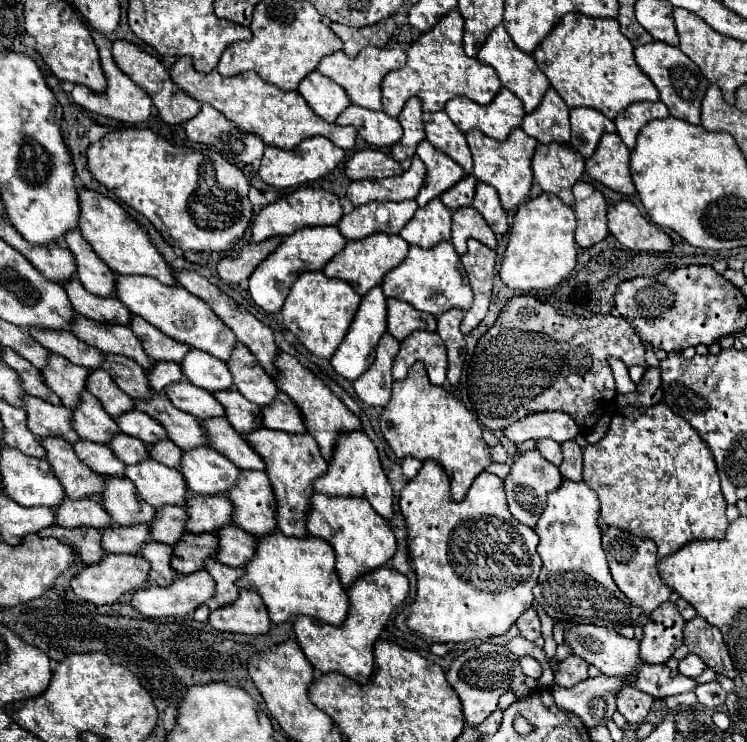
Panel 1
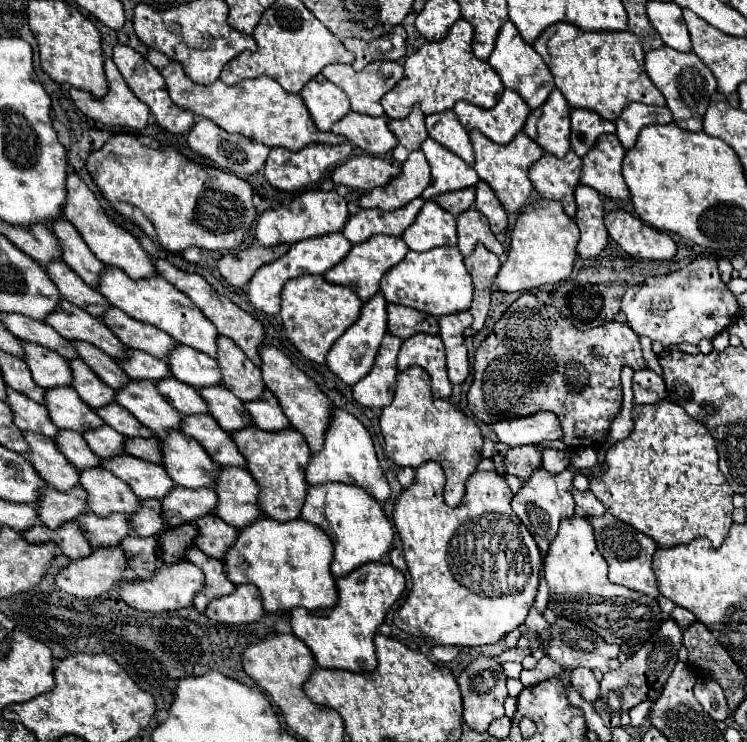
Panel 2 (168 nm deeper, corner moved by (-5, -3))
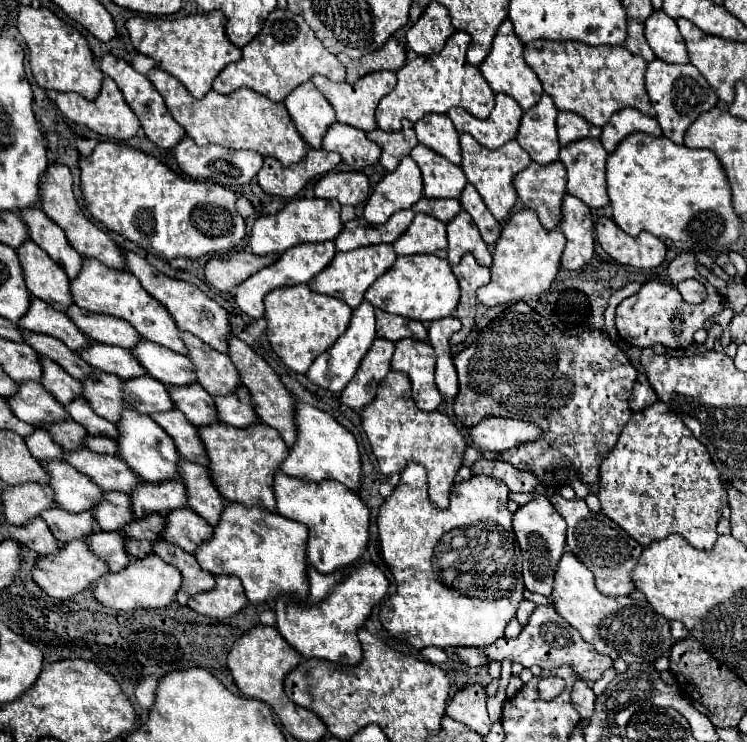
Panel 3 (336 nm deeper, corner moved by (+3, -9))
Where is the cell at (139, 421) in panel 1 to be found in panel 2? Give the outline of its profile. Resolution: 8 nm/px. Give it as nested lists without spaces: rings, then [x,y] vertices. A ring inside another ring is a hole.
[[[111,403],[111,405],[105,405],[101,409],[97,409],[99,417],[109,425],[113,427],[115,431],[123,433],[125,437],[133,439],[133,437],[151,437],[153,431],[145,429],[125,407],[117,405],[117,403]]]

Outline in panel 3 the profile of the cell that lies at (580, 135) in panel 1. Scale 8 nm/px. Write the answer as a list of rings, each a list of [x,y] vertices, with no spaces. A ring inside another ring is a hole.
[[[559,111],[557,133],[559,133],[559,143],[565,147],[565,145],[569,145],[577,139],[583,139],[583,137],[599,137],[601,129],[591,125],[589,121],[585,121],[581,115]]]

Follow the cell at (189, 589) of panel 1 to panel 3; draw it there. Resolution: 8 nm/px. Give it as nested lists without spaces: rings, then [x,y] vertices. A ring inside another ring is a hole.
[[[147,555],[145,559],[131,559],[129,567],[125,567],[125,571],[119,571],[119,573],[109,571],[101,579],[97,579],[93,597],[101,605],[105,605],[109,609],[117,609],[117,611],[161,609],[175,601],[179,587],[181,587],[181,573],[177,571],[177,567],[165,563],[157,555]]]

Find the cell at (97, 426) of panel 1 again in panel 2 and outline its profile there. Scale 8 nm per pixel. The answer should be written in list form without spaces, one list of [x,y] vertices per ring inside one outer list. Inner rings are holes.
[[[73,387],[47,389],[45,407],[51,415],[51,421],[59,429],[85,433],[89,429],[99,429],[99,425],[105,425],[101,423],[101,417],[97,417],[97,411],[85,405]]]

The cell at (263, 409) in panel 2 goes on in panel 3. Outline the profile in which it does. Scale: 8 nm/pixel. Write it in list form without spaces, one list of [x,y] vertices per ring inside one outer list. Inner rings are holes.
[[[239,385],[231,395],[227,397],[213,397],[217,407],[217,417],[221,423],[233,425],[233,427],[247,427],[251,423],[257,423],[257,415],[251,405],[251,397],[247,387]]]

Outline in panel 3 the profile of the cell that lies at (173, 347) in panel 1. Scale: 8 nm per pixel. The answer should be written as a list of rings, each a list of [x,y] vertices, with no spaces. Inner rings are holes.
[[[69,305],[65,313],[79,327],[79,331],[83,331],[89,339],[97,343],[119,345],[123,349],[129,349],[141,339],[137,331],[133,331],[133,327],[129,327],[129,323],[125,323],[123,319],[81,311],[77,305]]]

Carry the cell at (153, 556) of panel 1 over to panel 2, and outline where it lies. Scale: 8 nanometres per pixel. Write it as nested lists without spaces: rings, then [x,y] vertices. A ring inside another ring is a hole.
[[[125,537],[121,547],[127,555],[129,569],[137,573],[139,579],[151,579],[157,573],[157,539],[155,537]]]

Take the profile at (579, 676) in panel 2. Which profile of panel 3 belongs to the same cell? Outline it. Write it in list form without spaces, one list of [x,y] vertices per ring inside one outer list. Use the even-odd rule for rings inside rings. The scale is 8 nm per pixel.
[[[583,679],[575,681],[575,685],[573,685],[573,693],[571,693],[571,701],[573,701],[573,707],[579,711],[579,715],[581,715],[583,719],[593,715],[595,695],[593,695],[591,687],[589,687]]]

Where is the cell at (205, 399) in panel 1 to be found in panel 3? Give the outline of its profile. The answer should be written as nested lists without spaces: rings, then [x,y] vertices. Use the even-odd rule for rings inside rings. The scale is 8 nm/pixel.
[[[149,375],[123,381],[123,399],[129,403],[129,407],[143,415],[171,411],[175,407],[169,399],[167,387]]]

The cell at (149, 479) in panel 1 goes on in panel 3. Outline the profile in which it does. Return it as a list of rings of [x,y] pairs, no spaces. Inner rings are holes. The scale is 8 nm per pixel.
[[[83,447],[77,451],[63,451],[63,459],[77,471],[83,471],[83,475],[87,475],[103,491],[131,493],[143,483],[119,457],[93,453]]]

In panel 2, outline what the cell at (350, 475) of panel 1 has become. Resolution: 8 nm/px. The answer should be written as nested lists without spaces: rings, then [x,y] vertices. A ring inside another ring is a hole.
[[[335,409],[331,425],[325,433],[325,449],[317,455],[313,455],[309,467],[307,467],[307,483],[309,485],[323,485],[323,483],[347,483],[347,485],[357,485],[365,489],[371,497],[377,499],[377,503],[387,503],[391,497],[389,483],[379,467],[373,439],[369,431],[361,425],[359,419],[355,419],[351,413],[343,409]]]

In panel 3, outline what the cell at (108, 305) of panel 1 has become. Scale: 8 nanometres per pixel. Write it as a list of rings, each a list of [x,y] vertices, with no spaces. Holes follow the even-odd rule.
[[[25,239],[25,243],[17,249],[17,257],[31,295],[43,299],[57,311],[65,311],[73,303],[69,295],[69,277],[41,247],[37,247],[31,239]]]

